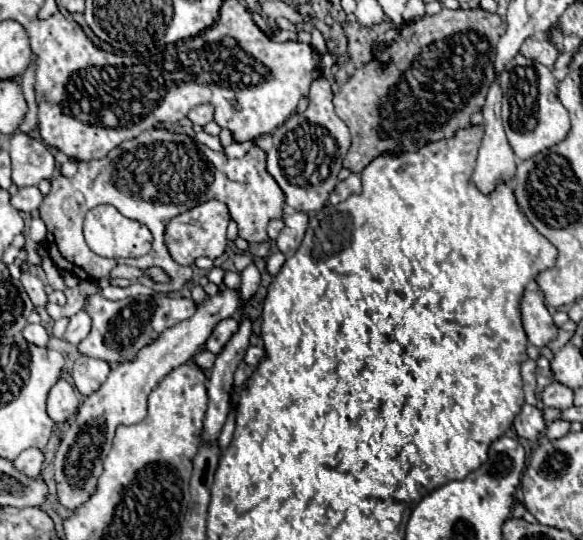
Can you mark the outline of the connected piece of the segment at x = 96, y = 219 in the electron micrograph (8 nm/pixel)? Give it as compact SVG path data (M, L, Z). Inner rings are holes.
M99 205L85 216L85 240L89 248L105 258L137 258L151 250L153 236L149 228L137 220L129 220L111 205Z

